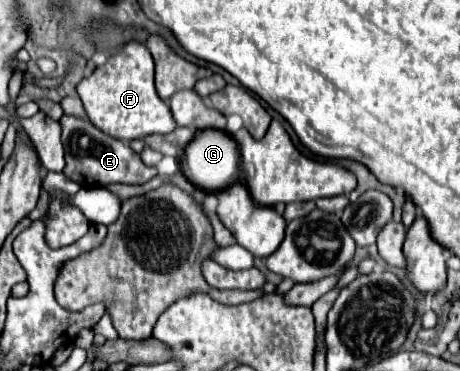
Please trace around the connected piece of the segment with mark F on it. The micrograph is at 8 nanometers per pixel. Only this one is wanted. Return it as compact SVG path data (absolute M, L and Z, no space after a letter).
M128 42L120 54L98 66L90 78L78 84L78 96L90 122L104 134L118 140L136 140L148 134L170 134L176 122L164 100L154 90L154 62L148 48L140 42Z

